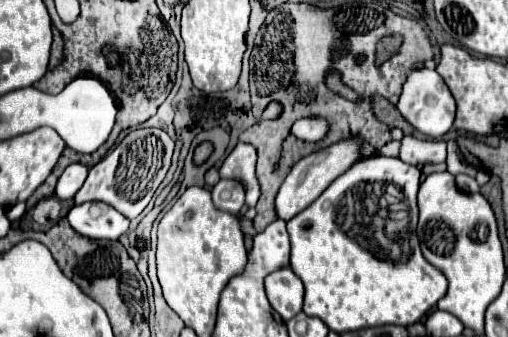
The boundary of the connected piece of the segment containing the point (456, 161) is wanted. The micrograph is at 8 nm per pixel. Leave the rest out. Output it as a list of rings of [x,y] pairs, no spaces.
[[[450,140],[447,142],[447,171],[453,175],[460,173],[467,174],[471,177],[476,177],[478,169],[474,166],[466,165],[460,156],[458,145],[455,141]]]

